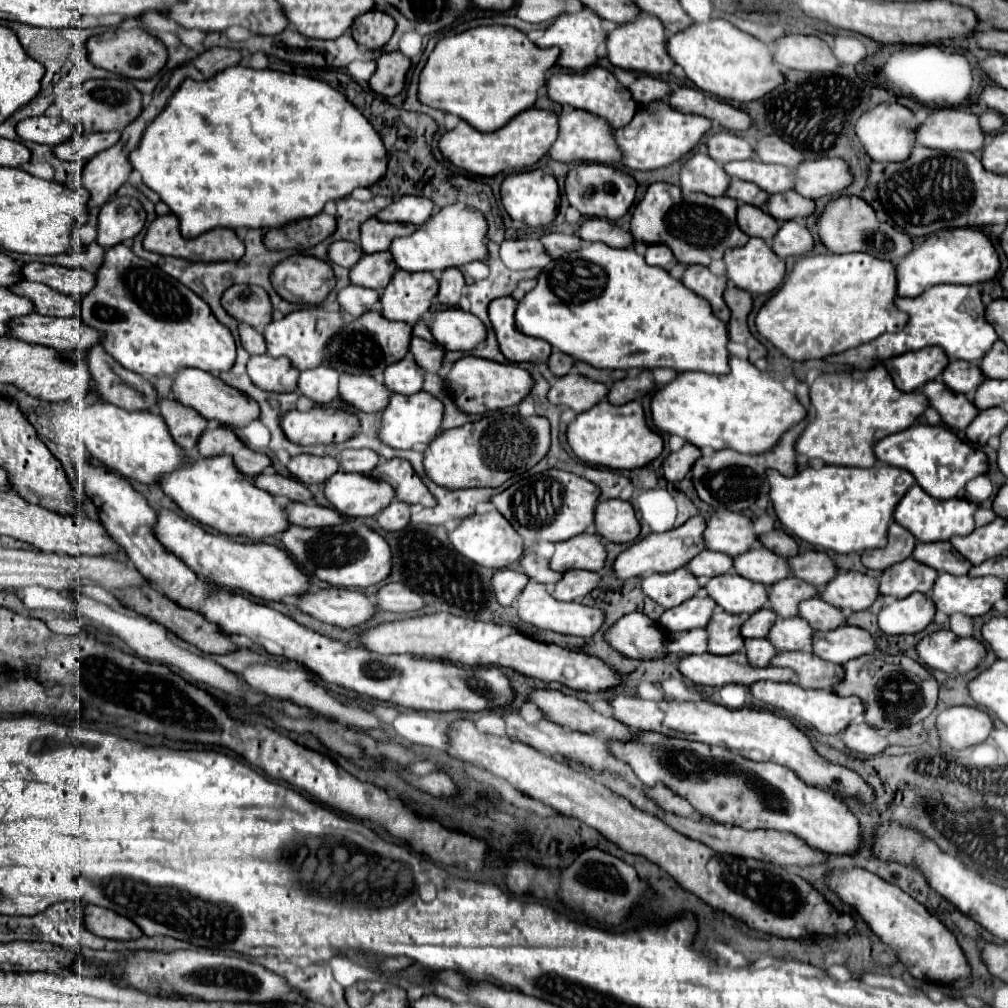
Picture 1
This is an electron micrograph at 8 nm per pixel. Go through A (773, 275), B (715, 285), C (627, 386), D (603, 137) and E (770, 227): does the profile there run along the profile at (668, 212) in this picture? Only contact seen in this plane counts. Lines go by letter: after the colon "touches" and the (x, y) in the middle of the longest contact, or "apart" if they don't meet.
A: touches (735, 247)
B: touches (698, 264)
C: apart
D: apart
E: touches (737, 223)

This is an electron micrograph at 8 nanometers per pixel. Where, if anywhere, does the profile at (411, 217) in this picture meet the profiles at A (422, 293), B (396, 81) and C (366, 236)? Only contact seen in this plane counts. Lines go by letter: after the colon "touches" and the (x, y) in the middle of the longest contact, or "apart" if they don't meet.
A: apart
B: apart
C: touches (396, 222)

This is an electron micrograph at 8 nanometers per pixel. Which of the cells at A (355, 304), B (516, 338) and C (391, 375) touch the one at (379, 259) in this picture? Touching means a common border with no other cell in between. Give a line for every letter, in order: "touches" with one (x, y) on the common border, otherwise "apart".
A: touches (366, 287)
B: apart
C: apart

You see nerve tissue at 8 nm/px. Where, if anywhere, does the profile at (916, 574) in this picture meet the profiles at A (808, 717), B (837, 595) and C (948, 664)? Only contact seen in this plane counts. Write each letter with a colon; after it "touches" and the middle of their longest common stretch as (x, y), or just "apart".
A: apart
B: touches (878, 586)
C: apart

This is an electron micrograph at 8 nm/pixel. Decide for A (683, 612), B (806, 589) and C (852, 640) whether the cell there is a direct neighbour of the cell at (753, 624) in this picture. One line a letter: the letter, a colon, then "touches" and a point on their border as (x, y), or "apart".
A: apart
B: touches (773, 610)
C: apart

